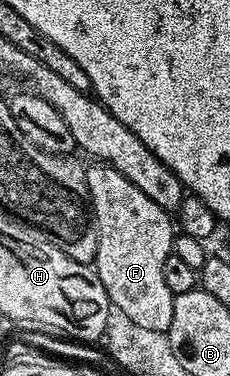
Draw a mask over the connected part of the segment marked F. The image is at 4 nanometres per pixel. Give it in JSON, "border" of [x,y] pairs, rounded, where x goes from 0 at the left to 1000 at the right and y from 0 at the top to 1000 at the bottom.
{"border":[[[400,434],[370,447],[365,463],[426,604],[409,713],[443,763],[461,763],[483,819],[535,827],[613,870],[726,886],[761,801],[739,763],[722,763],[722,739],[704,734],[704,710],[757,668],[757,588],[735,559],[600,508],[600,497],[496,455],[496,444]]]}

